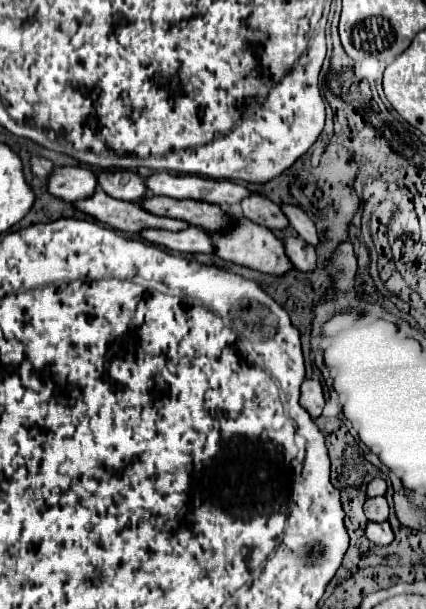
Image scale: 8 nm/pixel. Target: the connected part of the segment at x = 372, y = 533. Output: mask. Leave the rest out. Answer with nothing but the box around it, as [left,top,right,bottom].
[366,523,394,545]

